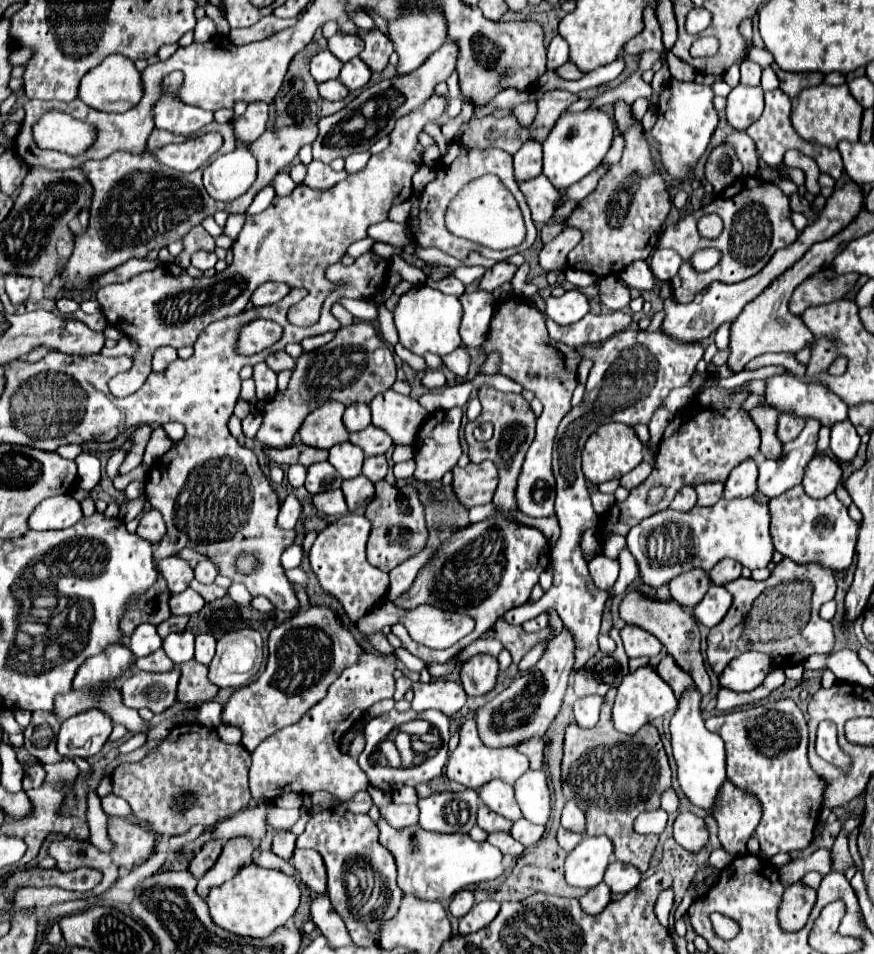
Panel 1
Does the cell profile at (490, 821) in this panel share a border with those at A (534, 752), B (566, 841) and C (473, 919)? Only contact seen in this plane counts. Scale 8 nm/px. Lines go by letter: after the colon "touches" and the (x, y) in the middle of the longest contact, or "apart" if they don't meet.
A: apart
B: apart
C: apart

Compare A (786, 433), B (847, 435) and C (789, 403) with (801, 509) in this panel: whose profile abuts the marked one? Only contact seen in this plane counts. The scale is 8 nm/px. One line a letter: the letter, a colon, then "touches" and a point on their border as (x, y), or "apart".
A: apart
B: apart
C: apart

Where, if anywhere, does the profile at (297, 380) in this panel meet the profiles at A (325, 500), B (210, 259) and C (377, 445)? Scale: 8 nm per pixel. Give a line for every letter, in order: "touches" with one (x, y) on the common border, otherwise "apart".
A: apart
B: apart
C: apart

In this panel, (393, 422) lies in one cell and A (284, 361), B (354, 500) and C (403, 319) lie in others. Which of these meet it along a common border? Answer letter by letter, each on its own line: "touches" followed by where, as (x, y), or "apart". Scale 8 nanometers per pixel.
A: apart
B: apart
C: apart

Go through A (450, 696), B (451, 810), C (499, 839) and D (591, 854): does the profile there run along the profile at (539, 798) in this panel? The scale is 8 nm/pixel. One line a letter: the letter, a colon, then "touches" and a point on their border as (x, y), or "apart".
A: apart
B: apart
C: apart
D: apart

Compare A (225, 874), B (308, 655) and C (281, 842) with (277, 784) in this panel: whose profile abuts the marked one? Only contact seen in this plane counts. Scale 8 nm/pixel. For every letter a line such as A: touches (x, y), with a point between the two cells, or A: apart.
A: apart
B: touches (310, 707)
C: apart

